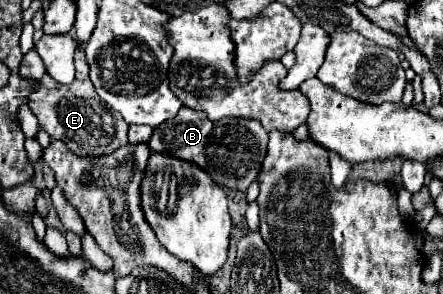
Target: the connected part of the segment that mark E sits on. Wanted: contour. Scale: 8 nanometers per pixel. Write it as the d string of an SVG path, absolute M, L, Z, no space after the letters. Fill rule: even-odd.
M81 49L75 51L75 67L77 75L75 81L69 85L61 85L49 75L41 77L37 91L33 93L33 103L29 103L29 107L39 119L41 129L47 131L51 139L61 139L73 153L83 157L109 155L111 151L127 143L129 125L125 123L125 119L121 119L121 115L117 115L117 111L107 107L95 93L95 87L89 79L89 65Z

